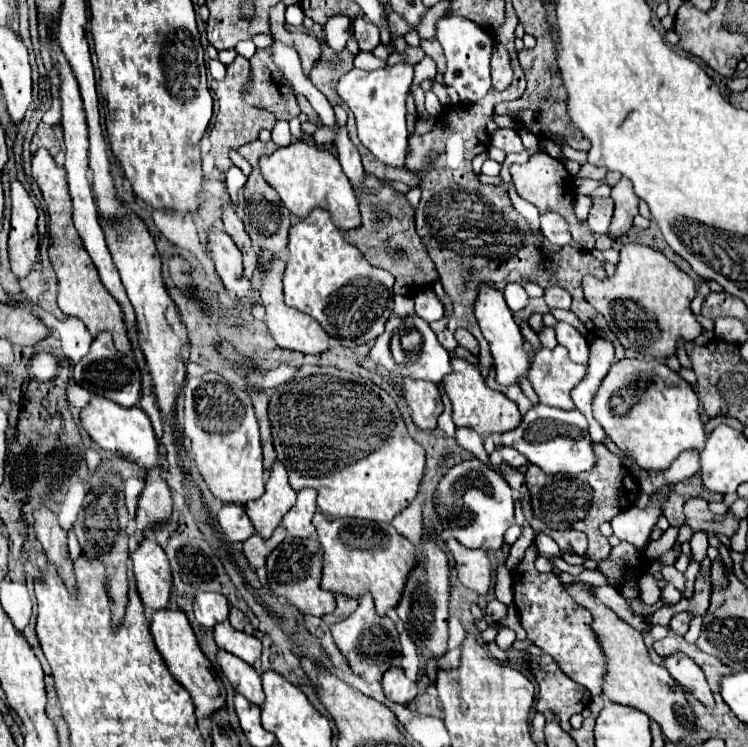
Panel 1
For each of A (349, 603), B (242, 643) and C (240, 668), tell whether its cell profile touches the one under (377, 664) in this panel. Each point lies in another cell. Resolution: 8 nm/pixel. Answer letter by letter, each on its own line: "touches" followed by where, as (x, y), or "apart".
A: touches (353, 612)
B: apart
C: apart

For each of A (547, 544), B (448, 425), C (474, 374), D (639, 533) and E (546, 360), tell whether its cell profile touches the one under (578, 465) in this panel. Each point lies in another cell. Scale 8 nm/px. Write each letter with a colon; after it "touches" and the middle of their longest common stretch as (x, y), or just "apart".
A: apart
B: apart
C: touches (512, 429)
D: apart
E: touches (556, 407)

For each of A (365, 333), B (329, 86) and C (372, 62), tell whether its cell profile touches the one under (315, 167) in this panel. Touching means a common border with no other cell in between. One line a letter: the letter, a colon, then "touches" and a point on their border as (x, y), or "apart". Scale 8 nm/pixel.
A: touches (329, 213)
B: apart
C: apart

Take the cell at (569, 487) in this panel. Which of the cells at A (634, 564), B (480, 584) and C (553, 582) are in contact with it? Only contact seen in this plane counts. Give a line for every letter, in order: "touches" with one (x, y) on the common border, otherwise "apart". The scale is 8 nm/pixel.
A: touches (607, 556)
B: apart
C: apart

